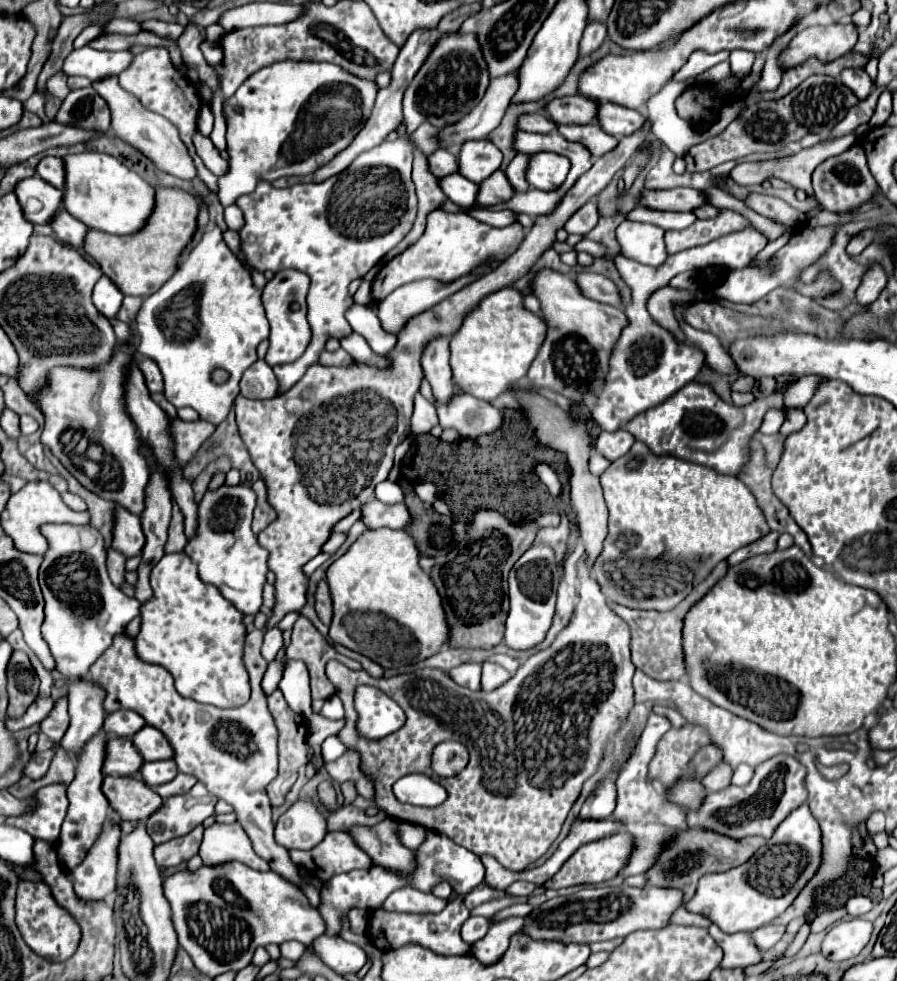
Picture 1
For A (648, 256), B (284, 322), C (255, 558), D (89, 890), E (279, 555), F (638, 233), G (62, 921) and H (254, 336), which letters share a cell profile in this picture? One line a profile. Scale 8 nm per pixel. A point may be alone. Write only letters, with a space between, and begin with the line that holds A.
A F
B
C
D
E
G
H

